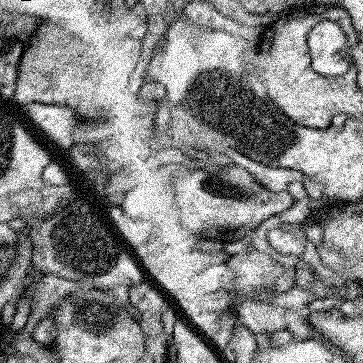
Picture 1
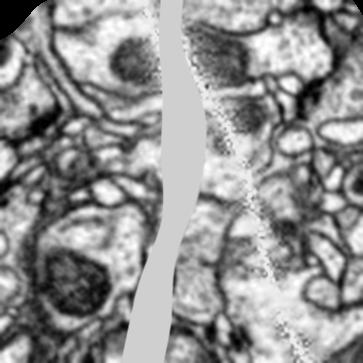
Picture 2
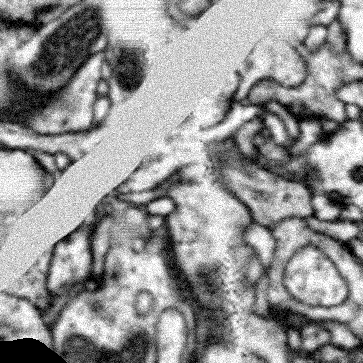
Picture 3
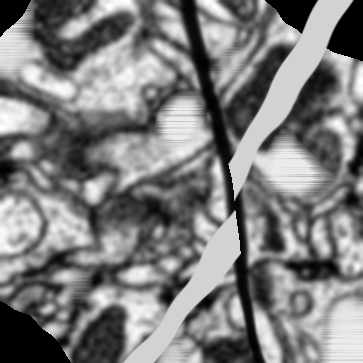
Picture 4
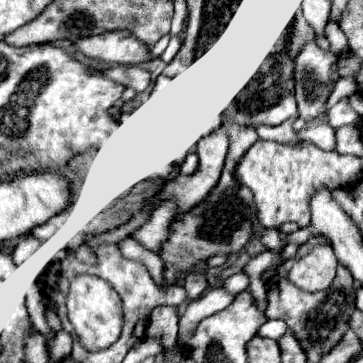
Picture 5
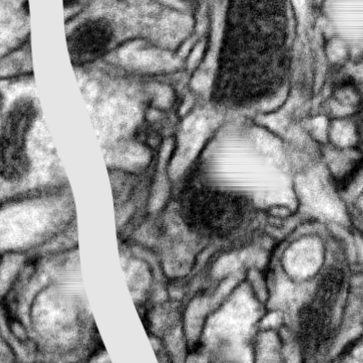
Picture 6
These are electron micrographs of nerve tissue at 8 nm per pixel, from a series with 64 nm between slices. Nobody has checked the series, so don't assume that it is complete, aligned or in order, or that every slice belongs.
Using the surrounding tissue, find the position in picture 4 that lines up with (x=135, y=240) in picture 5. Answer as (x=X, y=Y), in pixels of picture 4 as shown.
(x=89, y=186)

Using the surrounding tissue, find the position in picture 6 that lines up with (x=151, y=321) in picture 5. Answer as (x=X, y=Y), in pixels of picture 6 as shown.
(x=152, y=316)

